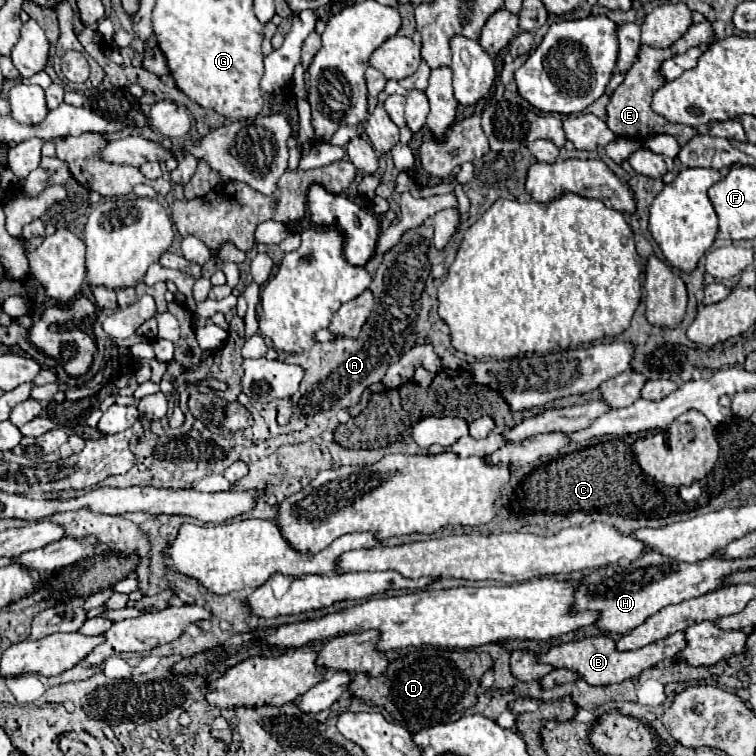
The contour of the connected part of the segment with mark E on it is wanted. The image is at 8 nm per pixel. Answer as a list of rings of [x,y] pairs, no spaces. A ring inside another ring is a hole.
[[[708,21],[704,23],[698,23],[698,25],[692,25],[686,35],[682,35],[682,39],[678,39],[672,47],[666,47],[666,49],[656,49],[656,47],[648,47],[648,45],[642,45],[640,47],[640,53],[638,53],[638,59],[634,61],[632,69],[626,73],[624,81],[618,85],[618,89],[614,91],[614,95],[610,97],[610,103],[606,107],[606,123],[608,127],[618,135],[618,137],[630,137],[630,139],[638,139],[638,141],[646,141],[648,137],[652,135],[660,135],[660,133],[666,133],[666,135],[672,135],[676,137],[676,141],[680,145],[686,145],[686,141],[690,141],[690,137],[694,137],[698,131],[694,127],[688,127],[688,125],[676,125],[676,123],[670,123],[666,121],[664,117],[656,115],[652,109],[650,109],[650,101],[652,101],[652,95],[666,83],[662,81],[662,75],[658,73],[662,61],[678,55],[678,53],[684,53],[688,51],[690,47],[696,47],[696,45],[702,45],[702,43],[708,43],[714,39],[714,31],[712,31],[712,25]]]

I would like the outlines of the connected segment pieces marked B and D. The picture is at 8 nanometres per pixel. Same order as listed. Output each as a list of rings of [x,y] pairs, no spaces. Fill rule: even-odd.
[[[678,631],[662,641],[654,641],[642,649],[634,649],[634,651],[618,651],[614,647],[614,639],[608,635],[596,635],[596,637],[588,637],[584,641],[572,641],[572,643],[562,643],[552,647],[548,653],[540,655],[538,663],[548,663],[554,669],[570,669],[576,671],[580,675],[580,679],[584,679],[588,685],[610,685],[610,683],[622,683],[630,677],[636,677],[638,673],[642,673],[644,669],[654,667],[660,661],[668,661],[672,659],[680,649],[684,649],[686,641],[684,641],[684,633]]]
[[[420,647],[406,651],[398,655],[394,661],[390,661],[386,673],[368,679],[364,673],[354,675],[350,683],[350,691],[354,697],[358,697],[366,705],[378,705],[386,709],[396,725],[406,727],[410,733],[448,723],[452,717],[464,713],[476,703],[476,691],[480,685],[480,677],[492,667],[492,657],[488,653],[478,653],[478,651],[452,651],[452,649],[442,649],[442,647]]]

